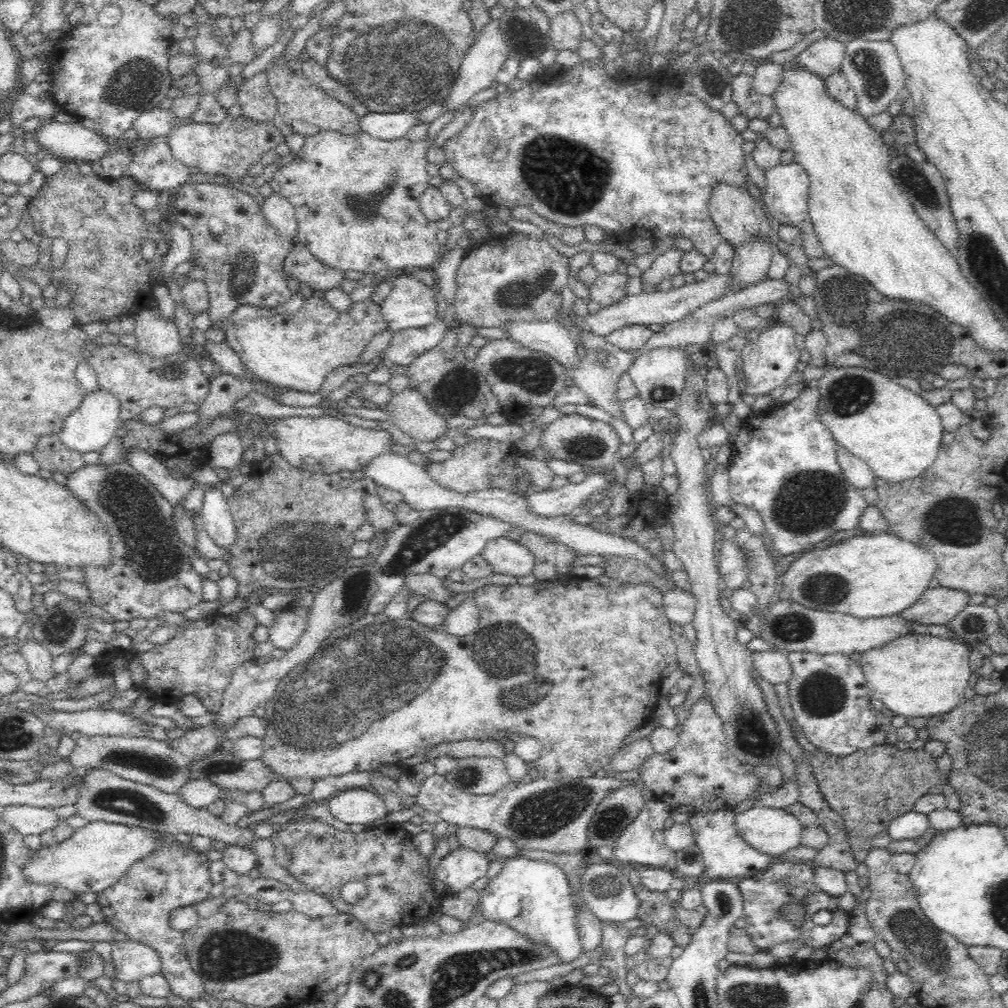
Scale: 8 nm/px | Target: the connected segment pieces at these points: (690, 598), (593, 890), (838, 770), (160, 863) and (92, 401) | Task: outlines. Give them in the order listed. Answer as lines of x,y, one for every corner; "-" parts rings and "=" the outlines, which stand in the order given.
673,583
663,595
668,620
680,625
691,624
696,612
696,597
691,590
684,590
=
594,859
593,865
584,874
582,895
602,923
626,923
638,917
640,901
629,881
618,881
621,892
608,896
608,888
615,880
610,874
612,870
610,862
=
886,744
845,757
828,755
824,751
819,751
817,756
807,753
807,756
813,768
813,775
820,787
820,792
829,802
832,810
835,810
843,820
851,853
857,863
866,861
868,853
873,847
873,838
879,832
886,831
890,822
901,814
912,811
914,803
925,794
928,794
930,788
940,785
940,771
936,765
937,758
930,756
930,753
922,749
900,751
894,745
=
174,836
156,838
156,848
143,860
130,866
119,882
98,894
97,902
104,915
104,922
132,941
145,943
154,948
162,961
161,973
170,985
170,992
184,1001
203,996
200,977
194,972
185,954
183,934
170,927
171,913
188,906
196,906
210,895
210,860
206,853
181,843
=
98,389
94,394
85,396
82,406
66,418
58,441
69,452
76,452
80,456
90,452
102,453
116,436
119,422
119,404
110,394

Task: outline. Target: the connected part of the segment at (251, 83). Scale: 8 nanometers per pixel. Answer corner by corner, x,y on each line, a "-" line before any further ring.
264,71
244,80
239,88
239,104
246,118
256,122
273,120
278,110
278,100
270,90

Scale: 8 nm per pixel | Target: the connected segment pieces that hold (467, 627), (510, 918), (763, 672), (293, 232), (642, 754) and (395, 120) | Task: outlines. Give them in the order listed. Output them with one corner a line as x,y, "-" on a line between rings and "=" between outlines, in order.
472,592
469,593
462,603
455,608
449,609
448,616
439,626
434,626
434,631
444,632
450,636
474,635
480,622
480,608
473,599
=
512,857
505,860
502,872
488,880
483,890
479,891
480,911
484,919
506,924
510,928
530,937
536,944
552,948
564,962
572,962
582,955
578,928
576,927
575,900
572,896
567,875
560,867
550,861
528,860
528,858
=
762,651
752,655
753,669
770,684
786,684
792,676
792,665
785,653
=
274,193
270,198
260,199
260,203
266,220
278,231
282,239
296,244
298,223
295,208
290,202
=
648,739
629,742
621,751
617,752
607,768
608,776
615,776
623,772
639,772
642,763
650,760
655,752
=
402,111
392,114
378,114
378,112
370,112
370,114
365,114
359,120
359,130
380,140
396,140
406,136
406,134
410,132
410,129
413,126
416,126
416,124
422,123
416,121
414,118
416,118
416,115
414,115
413,112

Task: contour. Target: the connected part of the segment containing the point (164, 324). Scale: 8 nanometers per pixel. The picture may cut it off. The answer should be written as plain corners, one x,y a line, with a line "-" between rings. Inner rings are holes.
148,308
138,309
134,319
135,342
138,350
150,356
174,355
182,350
183,343
174,319
160,315
160,311

